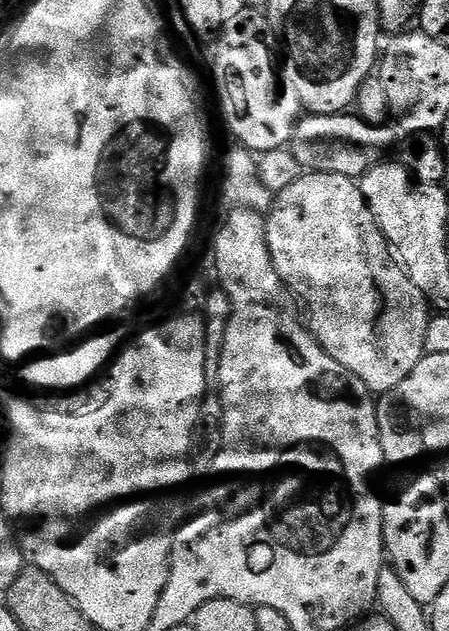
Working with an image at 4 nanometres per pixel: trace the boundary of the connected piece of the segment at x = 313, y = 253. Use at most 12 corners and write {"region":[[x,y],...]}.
{"region":[[301,174],[274,269],[337,368],[377,396],[430,308],[359,182]]}

